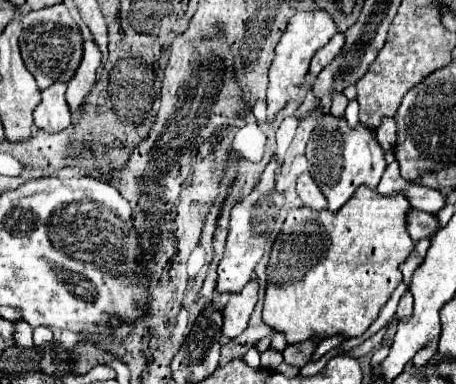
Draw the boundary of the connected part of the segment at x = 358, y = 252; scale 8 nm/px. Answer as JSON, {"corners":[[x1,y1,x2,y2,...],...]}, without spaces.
{"corners":[[361,186,353,198,335,214,311,208,295,208,287,212,287,218,277,234,267,264,267,290,263,304,263,322,285,334,289,346,305,340,325,340,335,334,343,338,361,336,377,318,381,306,389,300,391,292,401,284,399,266,411,254,415,242,405,228,405,216,409,202,395,194,393,198,381,196,367,186]]}

